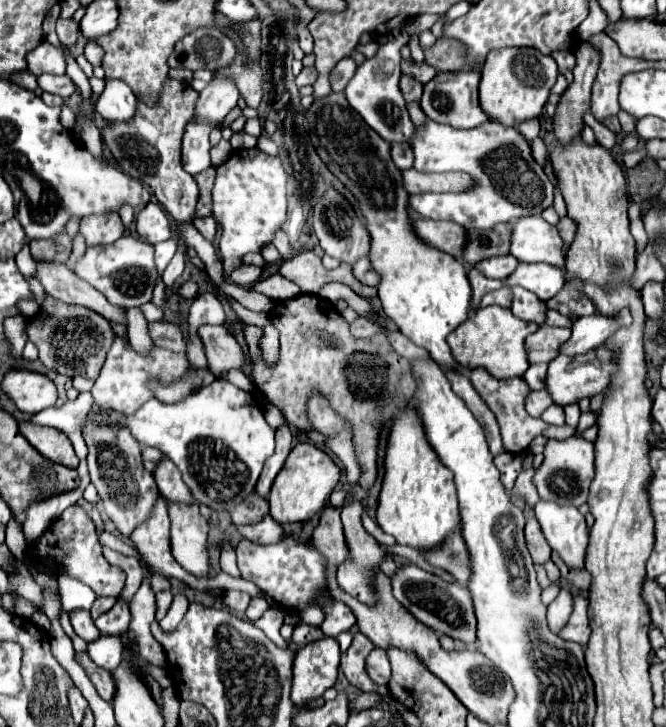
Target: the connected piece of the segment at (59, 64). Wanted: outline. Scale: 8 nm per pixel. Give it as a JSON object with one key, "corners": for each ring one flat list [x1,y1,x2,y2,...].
{"corners":[[42,42,38,48,28,52,26,60,28,60,28,70,36,76,44,74,44,72,48,72,48,74,64,74,66,72,64,54,48,42]]}

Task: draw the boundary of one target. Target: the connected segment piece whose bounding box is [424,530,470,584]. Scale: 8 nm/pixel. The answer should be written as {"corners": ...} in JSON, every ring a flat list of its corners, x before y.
{"corners":[[460,530,438,550,426,552,426,560,432,566,444,568,446,572,450,572,460,584,466,584,470,578,470,568,468,568,468,554,466,554,466,544,460,536]]}

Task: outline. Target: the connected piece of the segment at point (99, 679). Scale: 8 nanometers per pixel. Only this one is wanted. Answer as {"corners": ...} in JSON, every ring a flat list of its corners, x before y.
{"corners":[[76,654,76,660,80,662,80,666,86,670,88,678,92,680,92,684,96,686,98,694,102,700,112,702,116,696,116,680,112,676,112,672,106,672,102,668,98,668,86,654]]}

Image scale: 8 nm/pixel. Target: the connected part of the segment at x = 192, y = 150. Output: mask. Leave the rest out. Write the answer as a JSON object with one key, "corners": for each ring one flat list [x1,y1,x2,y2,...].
{"corners":[[194,120,188,122,184,138,182,138,182,164,186,172,196,176,198,172,204,172,212,166,210,162,210,126,200,126]]}

